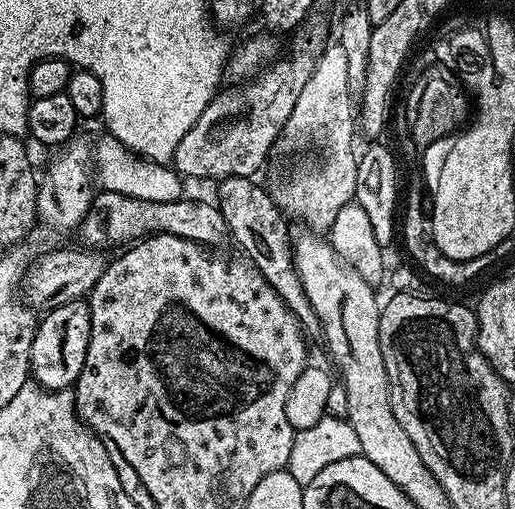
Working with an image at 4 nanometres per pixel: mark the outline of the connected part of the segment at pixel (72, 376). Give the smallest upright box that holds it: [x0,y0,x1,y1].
[31,298,91,391]

